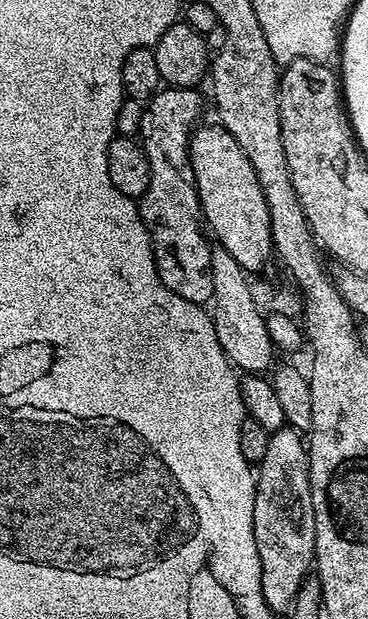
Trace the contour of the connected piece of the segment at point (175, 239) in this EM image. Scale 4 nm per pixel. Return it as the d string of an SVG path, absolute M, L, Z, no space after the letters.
M164 87L148 98L146 116L143 118L142 144L150 163L150 183L138 199L140 217L152 240L162 283L170 287L174 295L182 295L182 299L195 305L211 302L214 291L210 267L213 246L208 245L210 237L202 220L194 171L188 154L188 138L192 136L192 130L197 128L201 120L200 112L204 109L200 91L196 87Z

